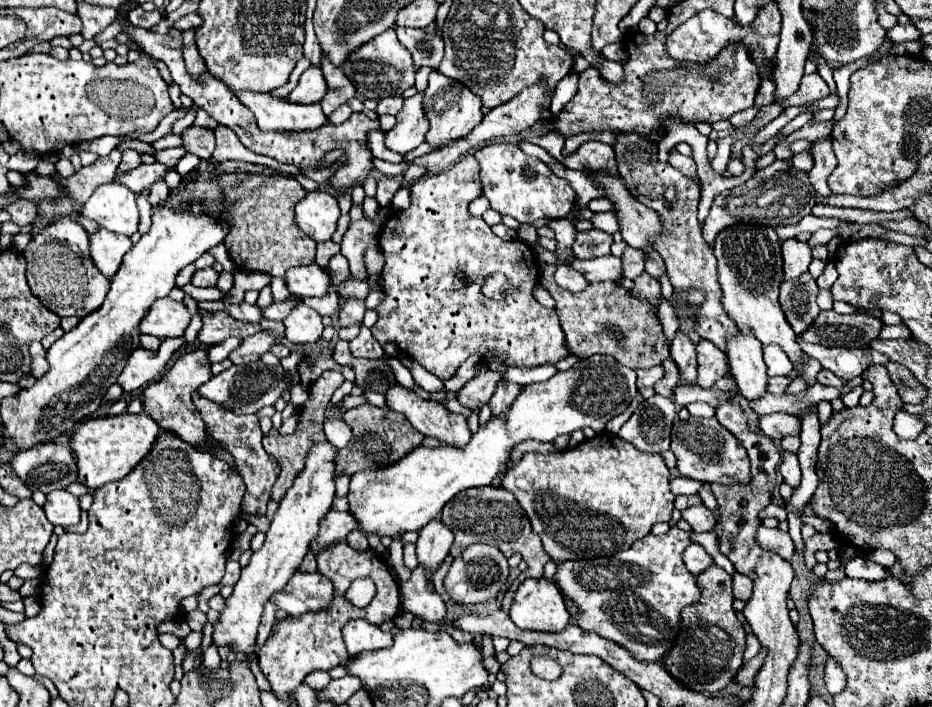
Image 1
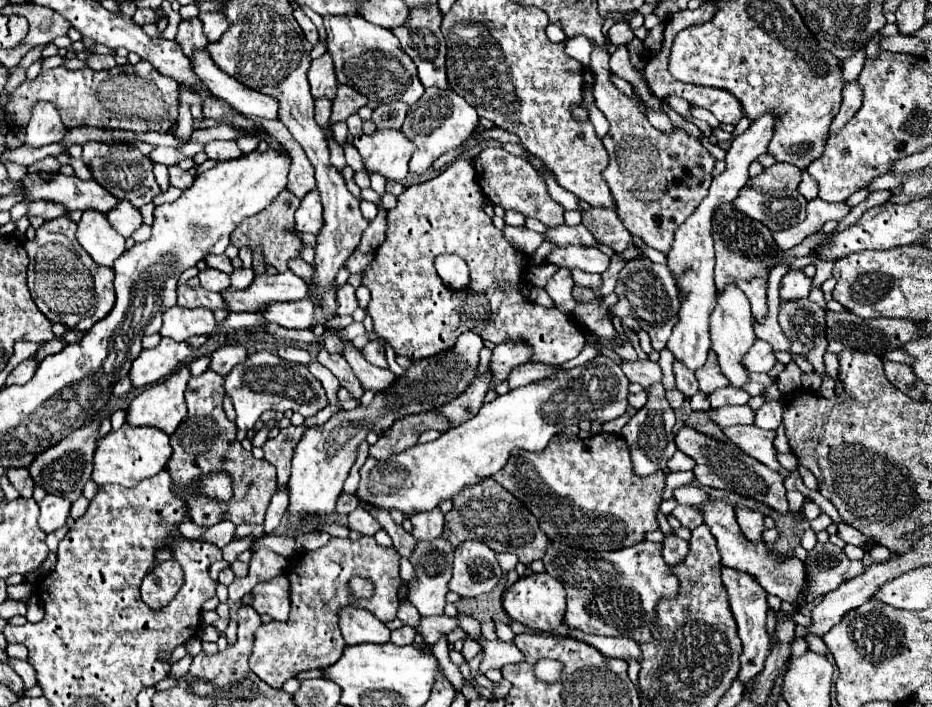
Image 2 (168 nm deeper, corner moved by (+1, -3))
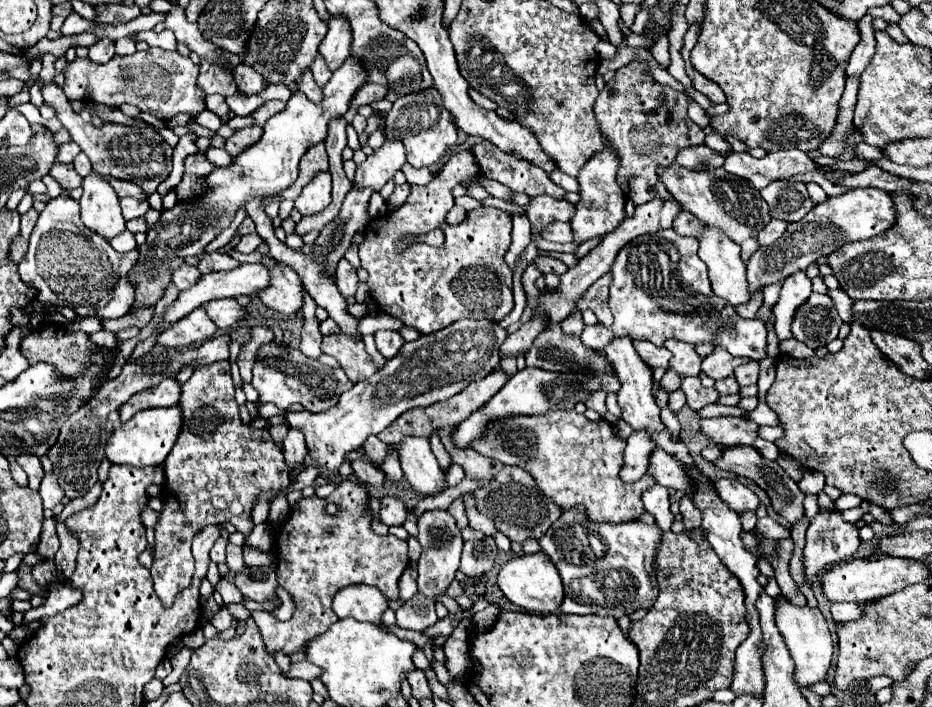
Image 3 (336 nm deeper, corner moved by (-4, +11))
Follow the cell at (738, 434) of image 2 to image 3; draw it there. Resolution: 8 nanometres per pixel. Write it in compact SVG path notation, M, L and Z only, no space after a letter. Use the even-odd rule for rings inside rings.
M706 418L702 420L702 432L712 438L720 448L724 446L752 446L758 438L758 424L746 418Z

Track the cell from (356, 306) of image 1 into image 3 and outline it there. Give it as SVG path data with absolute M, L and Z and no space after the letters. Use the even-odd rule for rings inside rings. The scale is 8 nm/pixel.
M342 258L338 262L338 268L336 268L336 278L338 278L338 288L342 292L344 298L350 298L356 294L356 288L358 288L358 274L356 274L356 268L352 268L352 264Z

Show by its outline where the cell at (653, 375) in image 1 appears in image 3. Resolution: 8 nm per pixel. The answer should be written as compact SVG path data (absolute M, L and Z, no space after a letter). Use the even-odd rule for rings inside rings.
M636 340L634 348L638 352L638 356L650 366L650 368L666 368L668 360L670 360L670 352L666 348L658 348L654 344L648 344L644 340Z

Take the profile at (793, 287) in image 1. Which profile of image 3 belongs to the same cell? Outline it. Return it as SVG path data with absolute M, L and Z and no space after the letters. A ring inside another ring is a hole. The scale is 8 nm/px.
M812 292L812 296L796 310L796 316L792 318L794 338L812 350L832 342L838 336L840 326L842 320L832 300L826 294L816 292Z

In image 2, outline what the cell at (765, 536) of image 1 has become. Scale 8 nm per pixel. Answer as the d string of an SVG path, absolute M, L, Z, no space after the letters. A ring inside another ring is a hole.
M733 506L735 510L735 518L737 518L737 524L741 528L741 532L745 534L747 540L751 542L759 542L761 540L761 532L765 530L763 528L763 514L751 510L751 508L745 508L745 506Z

